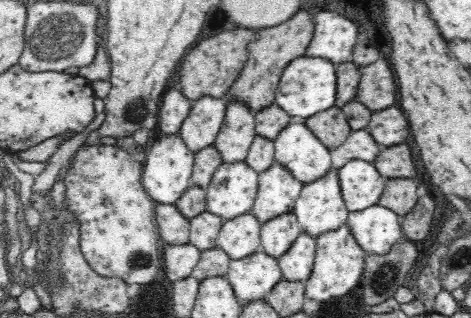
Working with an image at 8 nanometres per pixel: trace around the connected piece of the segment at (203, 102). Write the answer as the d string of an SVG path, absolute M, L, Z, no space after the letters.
M204 96L192 104L179 136L190 152L202 152L215 146L223 128L227 103L224 99Z

